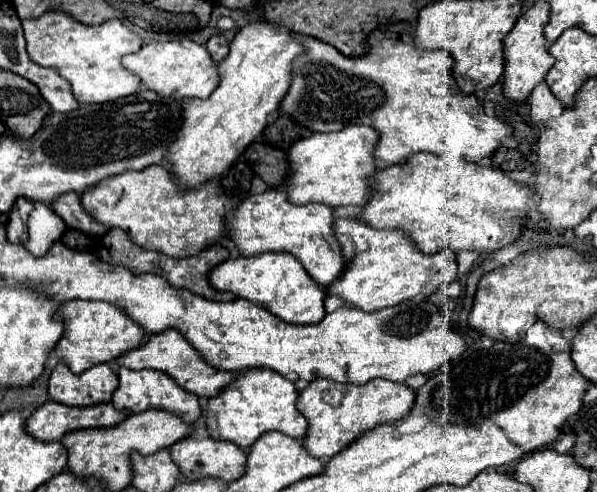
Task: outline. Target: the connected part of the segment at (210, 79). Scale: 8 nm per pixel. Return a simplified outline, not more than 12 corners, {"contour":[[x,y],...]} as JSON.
{"contour":[[193,40],[145,44],[123,66],[159,96],[207,98],[217,64]]}

